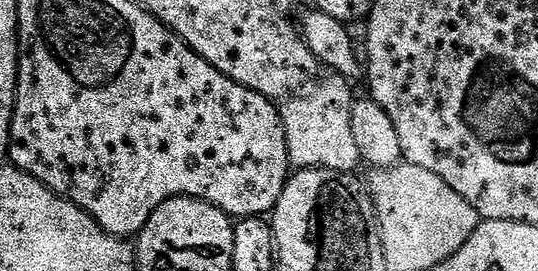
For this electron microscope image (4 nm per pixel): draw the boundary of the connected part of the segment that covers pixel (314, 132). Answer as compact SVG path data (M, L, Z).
M340 83L342 85L328 85L325 89L316 89L313 93L308 93L305 97L300 97L301 95L292 95L287 98L279 106L280 110L280 118L284 120L284 130L286 131L286 143L288 144L288 160L291 162L296 169L314 169L317 167L323 167L325 169L336 169L340 173L350 173L353 172L357 167L356 164L361 164L362 154L360 152L360 148L358 147L358 143L354 139L354 131L352 130L352 107L354 104L354 96L352 97L352 93L347 89L347 84Z

